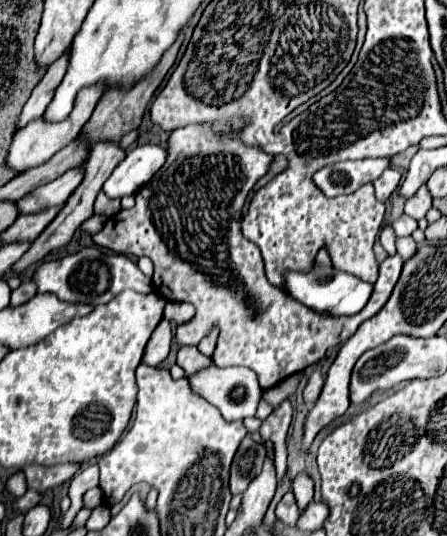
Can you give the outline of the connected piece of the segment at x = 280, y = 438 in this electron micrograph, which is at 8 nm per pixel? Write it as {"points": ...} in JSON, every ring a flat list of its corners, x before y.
{"points":[[284,401,260,425,262,439,274,443,274,463,276,463,278,481,282,481,286,473,286,433,290,421,292,421,292,405,290,401]]}

